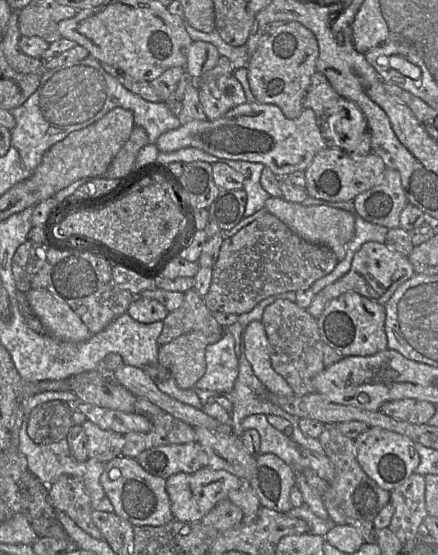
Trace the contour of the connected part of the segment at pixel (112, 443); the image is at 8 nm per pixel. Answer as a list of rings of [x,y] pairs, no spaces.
[[[88,419],[81,426],[87,436],[89,458],[107,463],[113,458],[122,455],[125,444],[124,434],[101,429]]]

